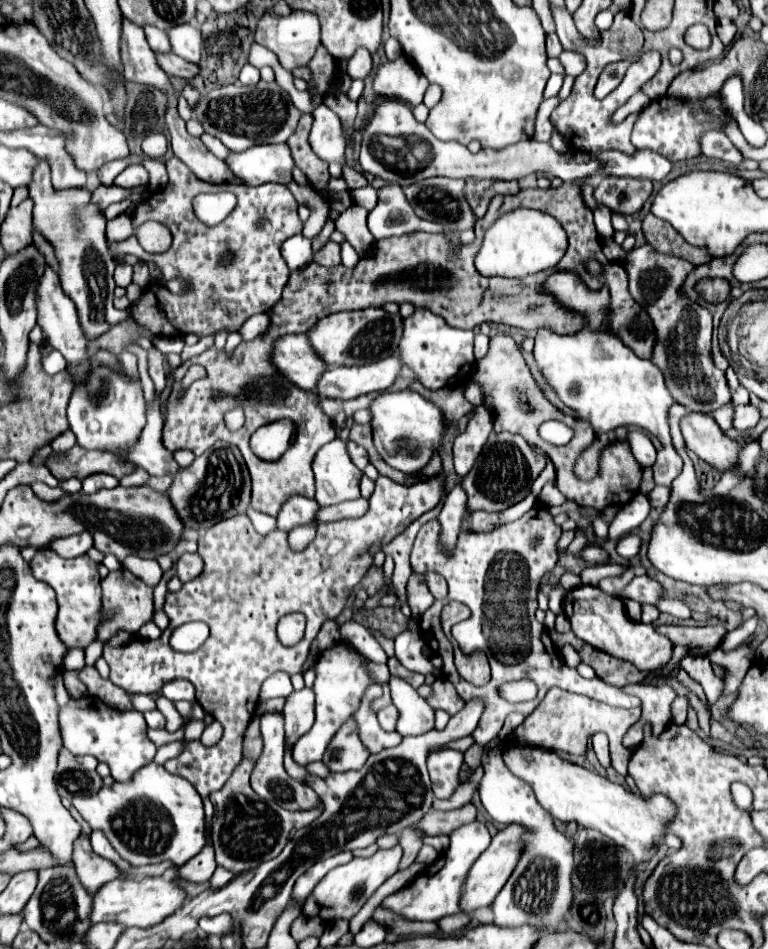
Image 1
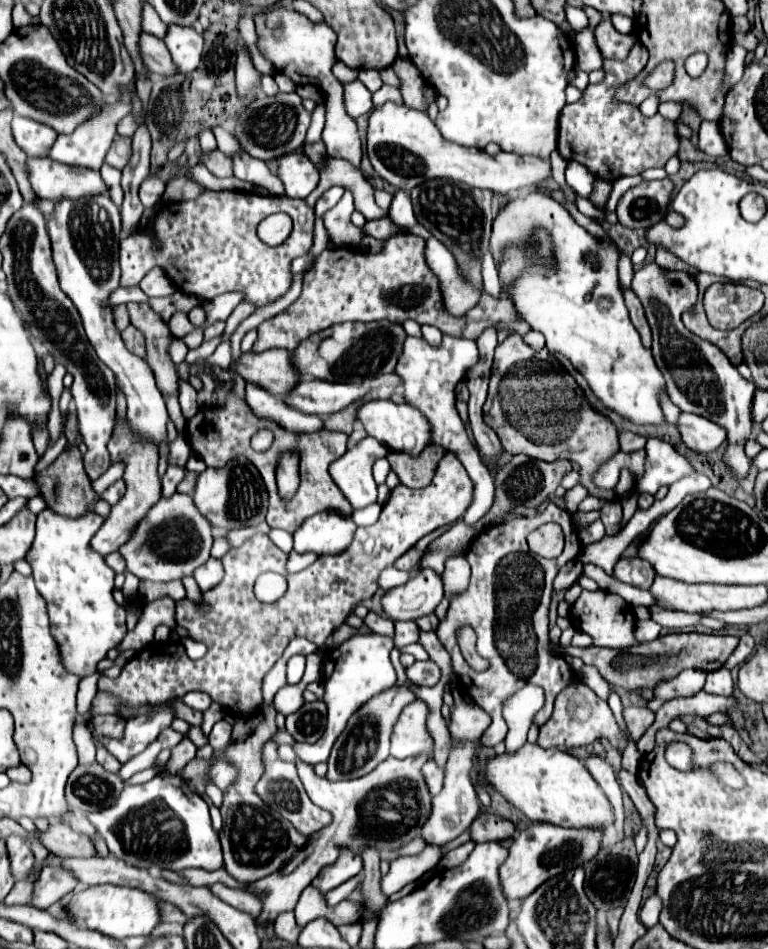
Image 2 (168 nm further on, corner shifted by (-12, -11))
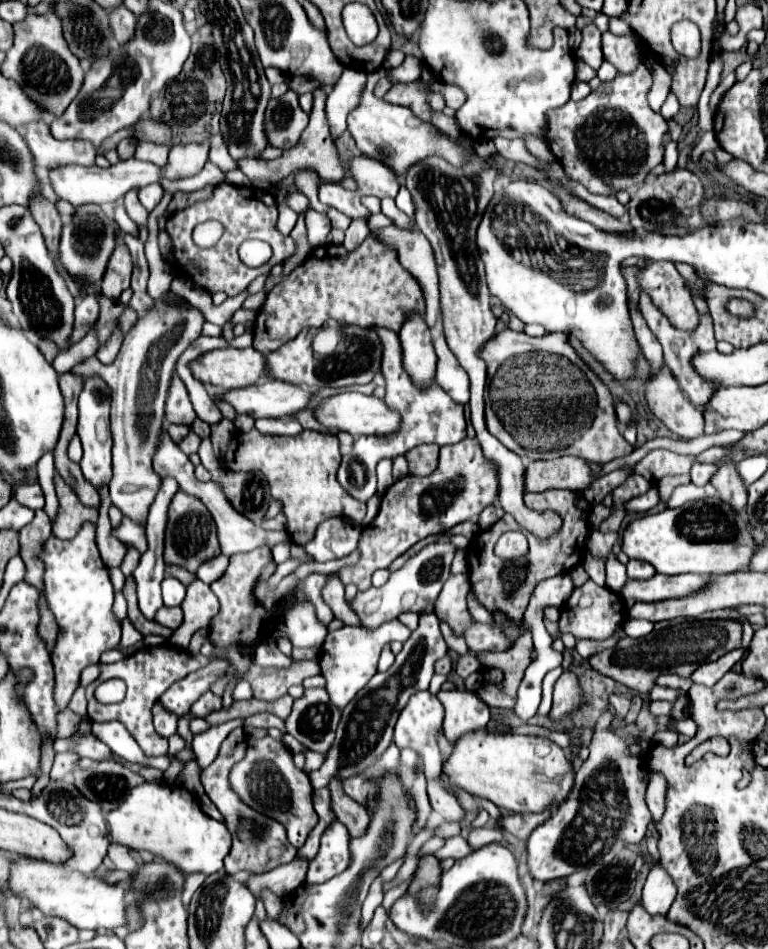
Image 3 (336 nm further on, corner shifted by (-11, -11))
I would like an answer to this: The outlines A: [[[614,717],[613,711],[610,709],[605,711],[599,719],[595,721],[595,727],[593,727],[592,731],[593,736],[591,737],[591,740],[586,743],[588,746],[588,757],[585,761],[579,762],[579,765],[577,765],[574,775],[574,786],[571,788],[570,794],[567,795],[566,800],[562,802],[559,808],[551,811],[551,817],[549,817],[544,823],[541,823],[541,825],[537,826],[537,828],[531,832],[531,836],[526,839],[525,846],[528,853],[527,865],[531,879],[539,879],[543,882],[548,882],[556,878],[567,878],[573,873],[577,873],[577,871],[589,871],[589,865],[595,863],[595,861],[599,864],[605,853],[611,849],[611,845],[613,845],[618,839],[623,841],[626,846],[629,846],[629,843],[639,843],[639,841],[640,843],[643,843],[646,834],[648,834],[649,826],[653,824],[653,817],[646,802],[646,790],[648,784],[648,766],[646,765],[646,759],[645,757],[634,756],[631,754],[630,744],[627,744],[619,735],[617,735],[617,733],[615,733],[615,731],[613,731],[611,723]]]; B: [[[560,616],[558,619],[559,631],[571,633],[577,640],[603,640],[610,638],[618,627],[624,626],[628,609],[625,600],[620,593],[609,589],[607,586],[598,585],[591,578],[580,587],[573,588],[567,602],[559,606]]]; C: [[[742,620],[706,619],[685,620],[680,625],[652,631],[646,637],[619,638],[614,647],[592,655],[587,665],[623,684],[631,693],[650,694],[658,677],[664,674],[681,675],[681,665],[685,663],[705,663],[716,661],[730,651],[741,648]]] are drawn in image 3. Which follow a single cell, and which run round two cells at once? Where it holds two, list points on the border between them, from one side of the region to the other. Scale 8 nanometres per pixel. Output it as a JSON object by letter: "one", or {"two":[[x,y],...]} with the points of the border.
{"A":"one","B":"one","C":"one"}

